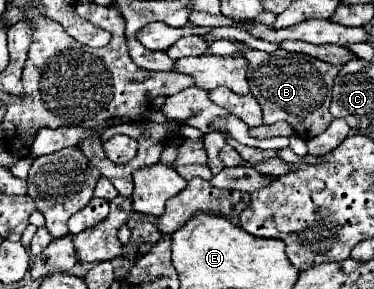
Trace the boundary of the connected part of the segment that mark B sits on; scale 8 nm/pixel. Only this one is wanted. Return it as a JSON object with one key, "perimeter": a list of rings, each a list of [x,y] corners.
{"perimeter":[[[244,47],[242,55],[248,61],[246,79],[250,85],[250,93],[258,99],[262,107],[264,125],[286,121],[288,125],[292,125],[294,133],[302,139],[312,139],[328,129],[328,125],[332,123],[332,115],[328,111],[332,101],[330,93],[334,77],[340,73],[340,67],[328,65],[320,59],[302,53],[290,53],[284,49],[278,49],[274,53],[264,53]]]}

